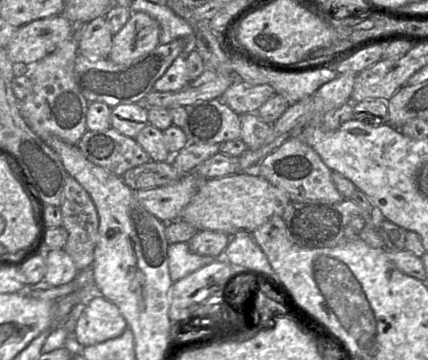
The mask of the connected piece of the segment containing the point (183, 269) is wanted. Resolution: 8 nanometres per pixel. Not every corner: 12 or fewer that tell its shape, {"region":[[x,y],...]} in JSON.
{"region":[[186,242],[171,243],[172,282],[216,260],[193,253]]}

